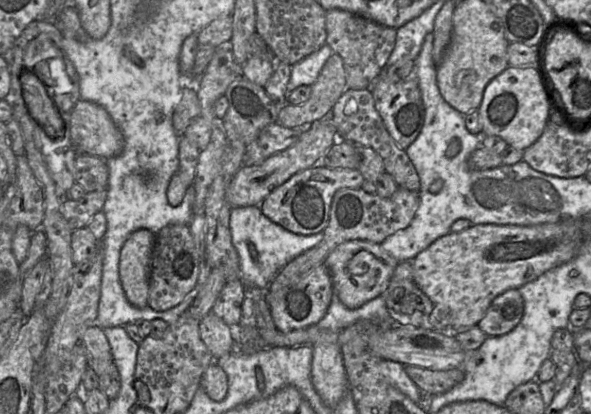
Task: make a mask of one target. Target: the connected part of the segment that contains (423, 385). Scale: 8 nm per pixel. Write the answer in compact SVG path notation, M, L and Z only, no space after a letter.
M412 365L404 366L405 372L413 383L426 396L435 396L451 390L465 377L460 369L435 371Z

